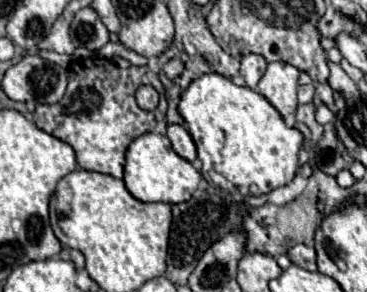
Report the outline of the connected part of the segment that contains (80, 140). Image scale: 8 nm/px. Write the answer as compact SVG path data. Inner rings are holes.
M90 56L82 60L72 60L68 68L68 80L70 80L70 114L56 116L60 114L58 108L52 108L48 104L38 104L34 112L36 126L68 142L74 148L78 166L82 170L92 170L114 178L122 178L124 154L128 144L134 138L146 132L152 132L158 124L156 114L138 108L134 100L134 94L142 84L150 84L158 90L158 94L164 94L164 86L158 74L148 70L146 66L120 68L108 58ZM56 118L62 118L62 120L56 120Z

